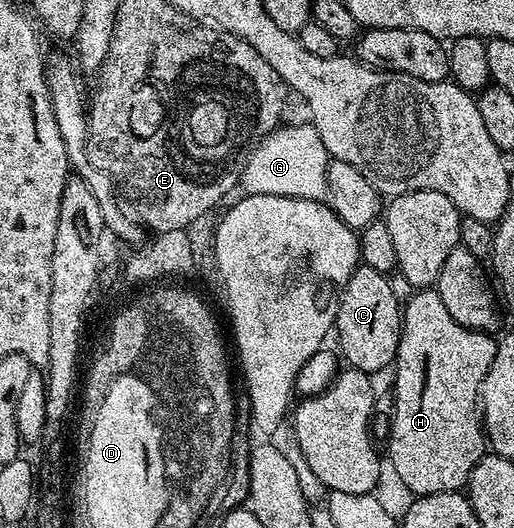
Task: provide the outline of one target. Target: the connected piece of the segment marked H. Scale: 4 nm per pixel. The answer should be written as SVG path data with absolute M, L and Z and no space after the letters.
M419 289L414 292L411 300L406 300L405 306L401 311L401 330L399 332L399 348L395 354L393 372L395 371L395 381L393 388L395 390L395 412L392 415L391 435L389 445L391 445L391 467L395 470L395 475L408 487L412 496L432 495L433 493L445 493L446 491L459 491L466 488L467 478L473 473L477 461L483 458L485 454L485 431L481 426L481 415L477 410L477 404L481 399L483 382L489 373L489 365L493 365L493 357L497 346L496 340L486 331L474 331L471 328L465 328L453 321L448 310L445 309L444 302L435 289Z

